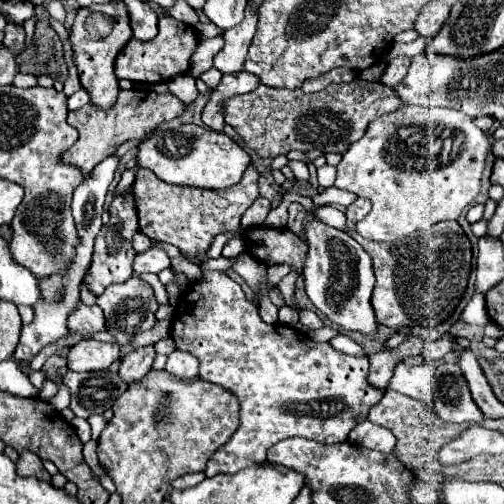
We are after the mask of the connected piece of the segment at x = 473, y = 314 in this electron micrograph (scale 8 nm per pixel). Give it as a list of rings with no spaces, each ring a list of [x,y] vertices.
[[[482,293],[472,295],[464,313],[460,315],[460,321],[464,321],[466,325],[480,325],[480,327],[484,327],[488,323],[488,313],[486,313],[486,303],[484,303]]]

